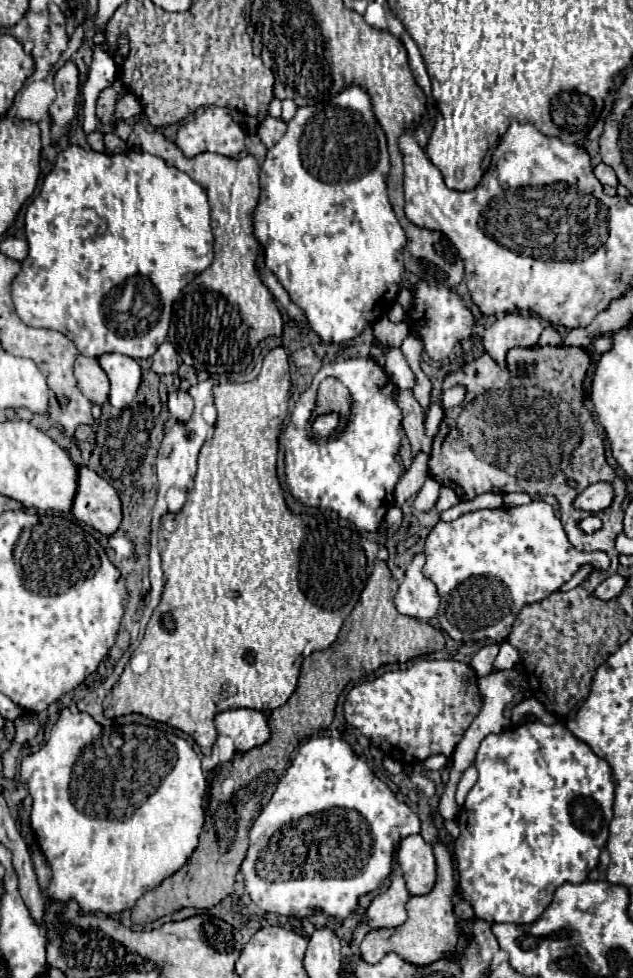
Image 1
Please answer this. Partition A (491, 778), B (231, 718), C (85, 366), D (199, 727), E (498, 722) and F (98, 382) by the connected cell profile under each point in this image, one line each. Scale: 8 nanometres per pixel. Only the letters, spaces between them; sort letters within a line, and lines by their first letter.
A
B
C F
D
E

